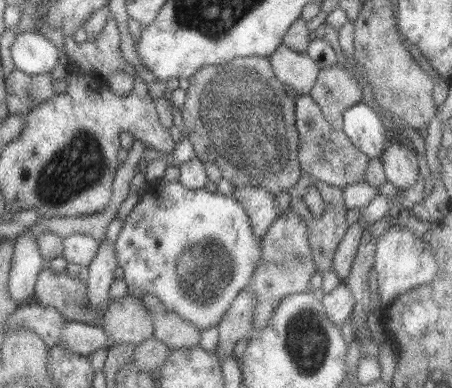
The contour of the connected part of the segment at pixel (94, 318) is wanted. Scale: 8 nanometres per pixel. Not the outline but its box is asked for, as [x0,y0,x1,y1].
[33,265,101,324]

